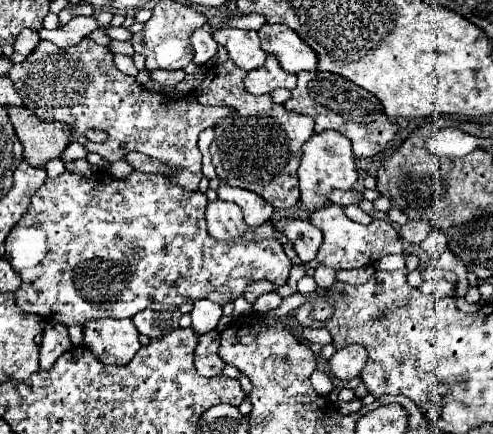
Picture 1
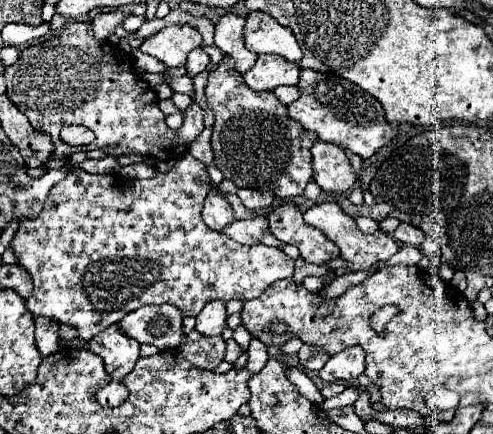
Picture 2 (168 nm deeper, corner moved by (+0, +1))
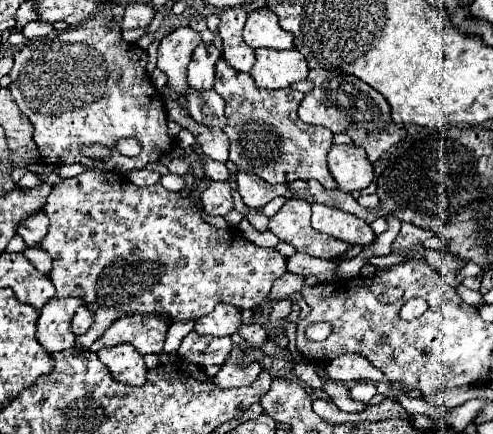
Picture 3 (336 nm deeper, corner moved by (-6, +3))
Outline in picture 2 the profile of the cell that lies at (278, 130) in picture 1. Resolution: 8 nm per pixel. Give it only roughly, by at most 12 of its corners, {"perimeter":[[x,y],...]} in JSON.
{"perimeter":[[227,55],[209,71],[215,165],[237,187],[303,195],[317,133]]}

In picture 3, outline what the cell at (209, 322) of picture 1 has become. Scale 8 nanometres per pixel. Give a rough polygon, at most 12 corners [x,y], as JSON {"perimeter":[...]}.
{"perimeter":[[219,303],[195,321],[201,335],[233,335],[241,327],[237,307]]}

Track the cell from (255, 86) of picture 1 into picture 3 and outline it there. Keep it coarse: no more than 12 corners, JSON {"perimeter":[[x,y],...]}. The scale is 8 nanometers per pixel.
{"perimeter":[[257,49],[251,69],[261,89],[285,89],[307,79],[295,51]]}

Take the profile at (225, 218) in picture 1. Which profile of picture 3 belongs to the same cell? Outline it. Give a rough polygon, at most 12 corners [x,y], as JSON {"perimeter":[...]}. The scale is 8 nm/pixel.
{"perimeter":[[213,181],[203,191],[203,209],[225,217],[233,211],[231,187]]}

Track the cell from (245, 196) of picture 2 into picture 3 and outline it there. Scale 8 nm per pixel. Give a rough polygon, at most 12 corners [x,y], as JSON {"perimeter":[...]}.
{"perimeter":[[239,171],[237,191],[245,205],[261,209],[291,189],[269,185],[257,175]]}

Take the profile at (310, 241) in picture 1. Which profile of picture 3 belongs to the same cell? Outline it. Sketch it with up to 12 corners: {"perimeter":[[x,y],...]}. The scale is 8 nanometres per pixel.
{"perimeter":[[287,199],[269,229],[297,251],[337,259],[351,245],[309,225],[311,205]]}

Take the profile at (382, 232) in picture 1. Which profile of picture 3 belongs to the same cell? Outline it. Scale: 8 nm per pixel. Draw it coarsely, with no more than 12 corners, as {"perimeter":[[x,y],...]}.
{"perimeter":[[313,203],[311,227],[361,247],[375,233],[363,219]]}

